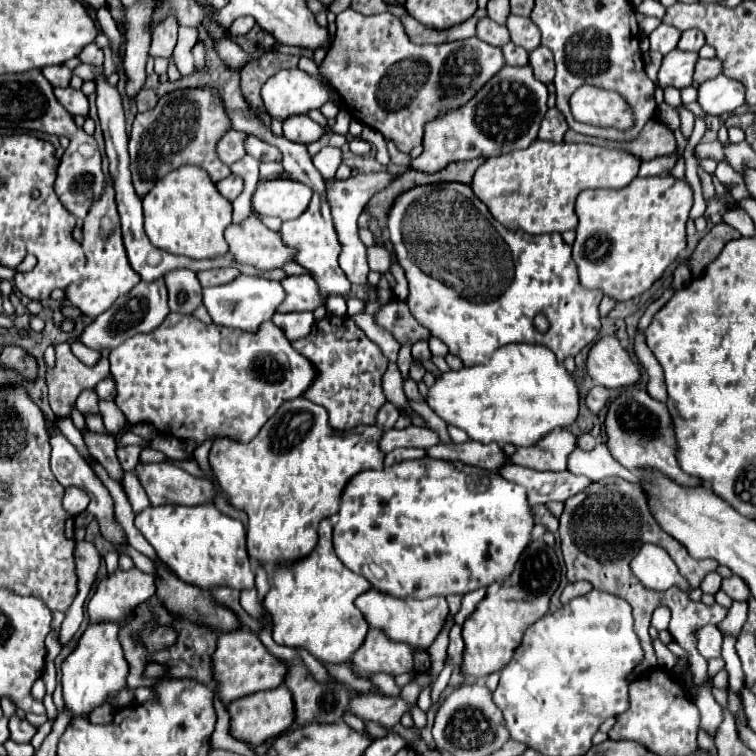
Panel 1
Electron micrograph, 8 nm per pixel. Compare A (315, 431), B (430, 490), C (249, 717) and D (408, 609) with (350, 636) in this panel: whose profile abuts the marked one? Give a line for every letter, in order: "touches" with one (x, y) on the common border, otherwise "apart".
A: touches (310, 551)
B: touches (342, 561)
C: apart
D: touches (359, 609)

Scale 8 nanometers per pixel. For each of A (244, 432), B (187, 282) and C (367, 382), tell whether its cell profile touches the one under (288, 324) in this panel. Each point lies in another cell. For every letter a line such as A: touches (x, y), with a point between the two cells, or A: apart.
A: touches (281, 330)
B: apart
C: touches (309, 332)

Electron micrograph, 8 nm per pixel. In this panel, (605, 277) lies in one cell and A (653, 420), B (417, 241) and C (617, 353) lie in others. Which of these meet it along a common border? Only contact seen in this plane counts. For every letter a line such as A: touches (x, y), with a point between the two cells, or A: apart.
A: apart
B: touches (578, 275)
C: apart

